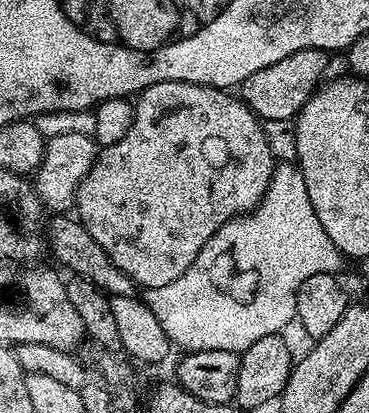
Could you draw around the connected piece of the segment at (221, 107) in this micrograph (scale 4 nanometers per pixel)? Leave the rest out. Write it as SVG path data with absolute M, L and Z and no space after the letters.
M161 81L139 92L134 104L133 126L129 128L127 136L122 141L117 141L117 145L102 148L96 154L95 163L89 169L85 181L81 181L77 200L77 218L89 233L89 237L93 237L93 241L97 241L97 245L101 245L105 253L109 253L113 265L117 265L117 269L121 269L121 273L128 275L140 288L146 289L169 285L169 281L177 281L177 277L181 277L181 273L185 273L185 269L193 265L197 253L201 253L209 237L213 237L213 233L217 233L221 225L225 225L238 215L246 215L254 207L259 206L271 175L275 172L277 160L269 149L259 116L254 115L245 106L243 100L232 94L230 90L189 81Z

